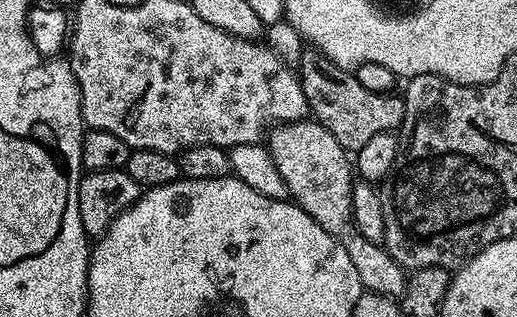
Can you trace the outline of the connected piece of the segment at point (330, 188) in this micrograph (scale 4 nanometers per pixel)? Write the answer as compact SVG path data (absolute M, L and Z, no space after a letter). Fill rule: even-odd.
M301 120L299 122L283 122L280 126L274 126L268 131L266 135L266 145L270 156L274 160L274 164L278 167L278 172L281 173L282 178L286 180L286 186L290 195L291 201L295 202L297 206L300 206L313 220L323 228L327 234L336 239L340 243L342 248L346 248L346 256L350 256L350 260L354 264L354 268L358 271L358 280L361 287L369 294L380 294L384 298L391 298L393 300L399 299L404 293L404 284L406 281L406 271L404 267L399 266L392 257L384 249L383 245L378 242L371 242L366 240L366 236L362 236L356 230L355 224L352 222L352 188L354 185L354 162L350 157L349 151L342 148L342 144L338 144L338 140L334 140L334 136L330 136L330 132L326 132L326 128L320 122L315 120Z

